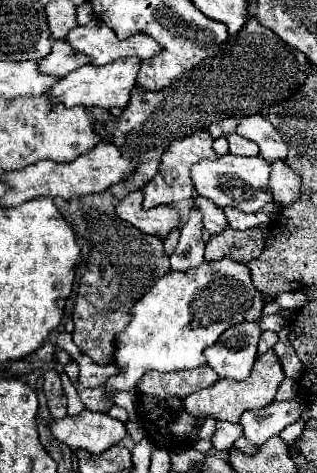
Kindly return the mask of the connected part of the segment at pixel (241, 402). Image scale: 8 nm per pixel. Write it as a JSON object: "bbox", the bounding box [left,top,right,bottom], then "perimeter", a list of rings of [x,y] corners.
{"bbox":[183,349,285,423],"perimeter":[[[269,349],[267,353],[259,355],[255,365],[253,365],[253,373],[249,379],[245,381],[231,381],[231,379],[219,379],[215,385],[203,389],[203,391],[195,391],[191,393],[185,401],[183,401],[183,407],[187,413],[199,417],[199,415],[209,415],[213,419],[223,419],[223,421],[231,421],[231,423],[239,423],[241,415],[245,411],[251,411],[251,409],[261,409],[265,405],[269,405],[275,395],[277,395],[277,389],[281,385],[281,381],[285,379],[285,373],[283,373],[283,367],[281,367],[281,361],[277,359],[277,355]]]}

